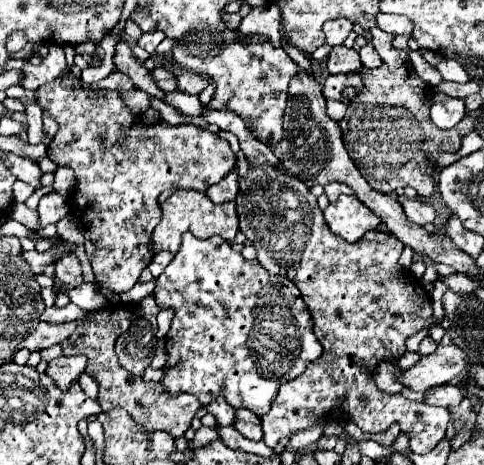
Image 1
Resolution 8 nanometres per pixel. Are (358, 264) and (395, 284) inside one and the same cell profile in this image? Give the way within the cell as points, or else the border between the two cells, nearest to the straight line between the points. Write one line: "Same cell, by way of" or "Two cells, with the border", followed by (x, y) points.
Same cell, by way of (375, 277)

